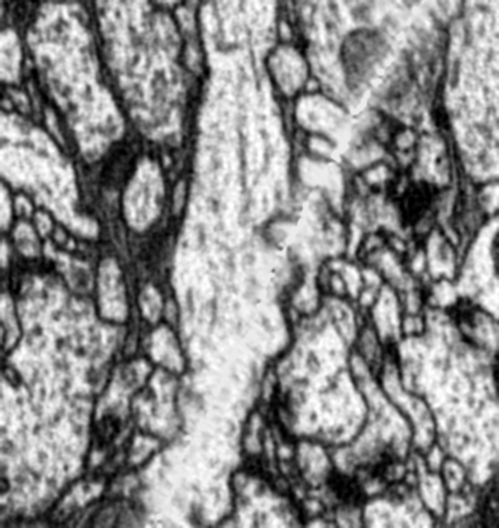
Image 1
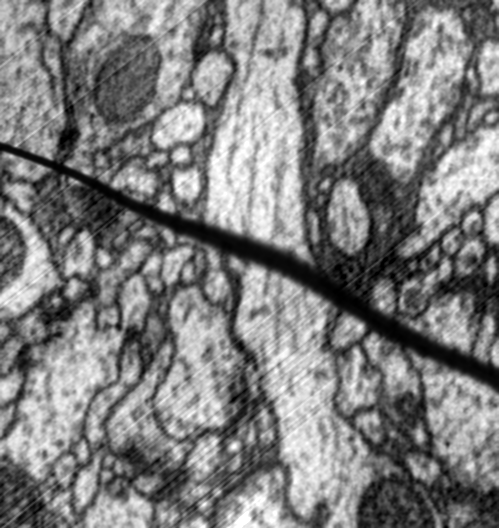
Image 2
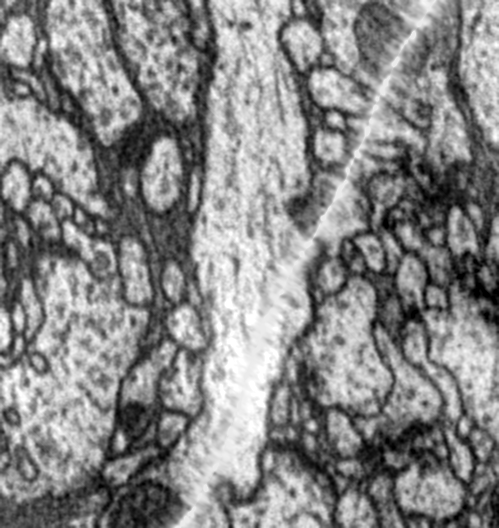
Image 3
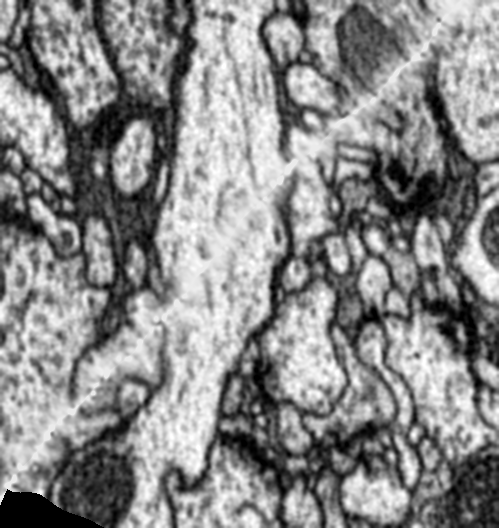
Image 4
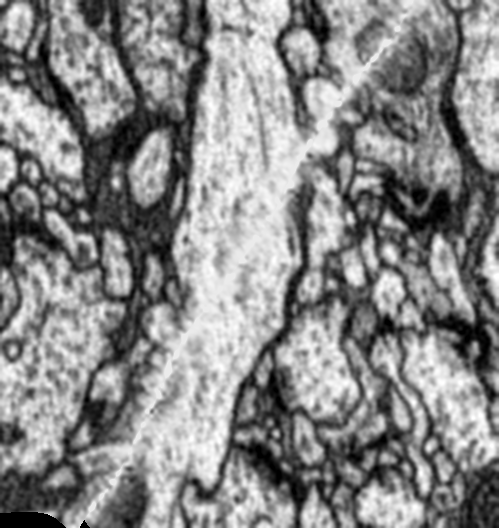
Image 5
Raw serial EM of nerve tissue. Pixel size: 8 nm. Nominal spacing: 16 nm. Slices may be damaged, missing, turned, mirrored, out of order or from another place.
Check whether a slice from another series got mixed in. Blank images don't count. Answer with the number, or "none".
none

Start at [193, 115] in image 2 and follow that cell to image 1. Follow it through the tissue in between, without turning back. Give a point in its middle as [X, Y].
[315, 114]

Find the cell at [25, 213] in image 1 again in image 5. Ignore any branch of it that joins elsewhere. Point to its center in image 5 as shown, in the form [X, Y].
[31, 171]

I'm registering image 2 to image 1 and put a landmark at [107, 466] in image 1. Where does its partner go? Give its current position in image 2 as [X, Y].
[405, 444]

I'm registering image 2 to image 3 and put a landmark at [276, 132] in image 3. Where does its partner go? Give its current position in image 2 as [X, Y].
[236, 172]

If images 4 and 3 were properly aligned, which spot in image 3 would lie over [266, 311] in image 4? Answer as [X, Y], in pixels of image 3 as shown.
[306, 316]

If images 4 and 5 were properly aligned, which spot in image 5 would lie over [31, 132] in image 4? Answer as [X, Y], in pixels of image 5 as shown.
[48, 145]

